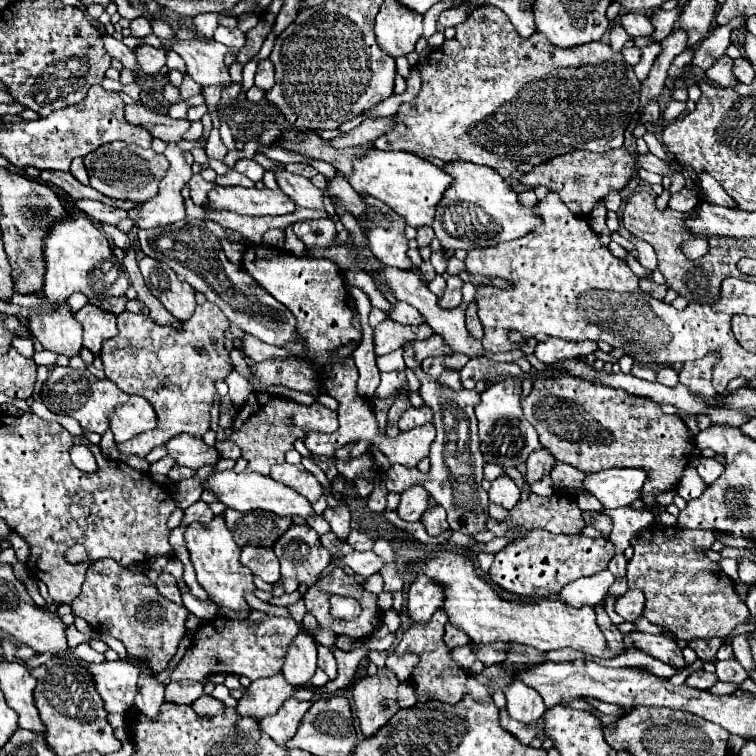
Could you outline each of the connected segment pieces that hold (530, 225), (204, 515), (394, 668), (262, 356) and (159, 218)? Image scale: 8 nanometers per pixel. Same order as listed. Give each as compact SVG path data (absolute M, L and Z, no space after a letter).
M459 160L445 166L445 172L449 172L455 180L449 192L445 192L445 196L441 198L441 204L437 204L437 216L433 222L435 236L445 252L509 242L525 236L541 224L541 216L535 212L537 206L525 208L519 202L519 194L499 176L497 170Z
M199 500L199 502L191 504L191 506L185 510L185 516L183 516L183 522L181 522L181 524L185 524L185 526L189 526L191 522L207 524L207 522L211 522L213 518L215 518L215 514L211 512L209 504L203 502L203 500Z
M389 654L385 666L387 666L387 670L391 668L391 672L393 672L401 682L405 682L405 680L411 676L411 670L413 670L415 664L417 664L417 658L415 658L415 656L397 658L395 654Z
M245 336L243 346L245 346L247 356L253 358L255 362L263 362L263 360L273 358L273 356L279 356L279 358L289 356L289 352L281 352L279 348L267 348L265 342L261 342L259 338L253 338L253 336Z
M169 144L165 150L169 160L169 172L161 180L159 194L153 200L147 200L133 210L129 210L129 218L141 226L167 226L185 218L185 206L181 188L191 180L191 166L183 158L183 150L175 144Z

